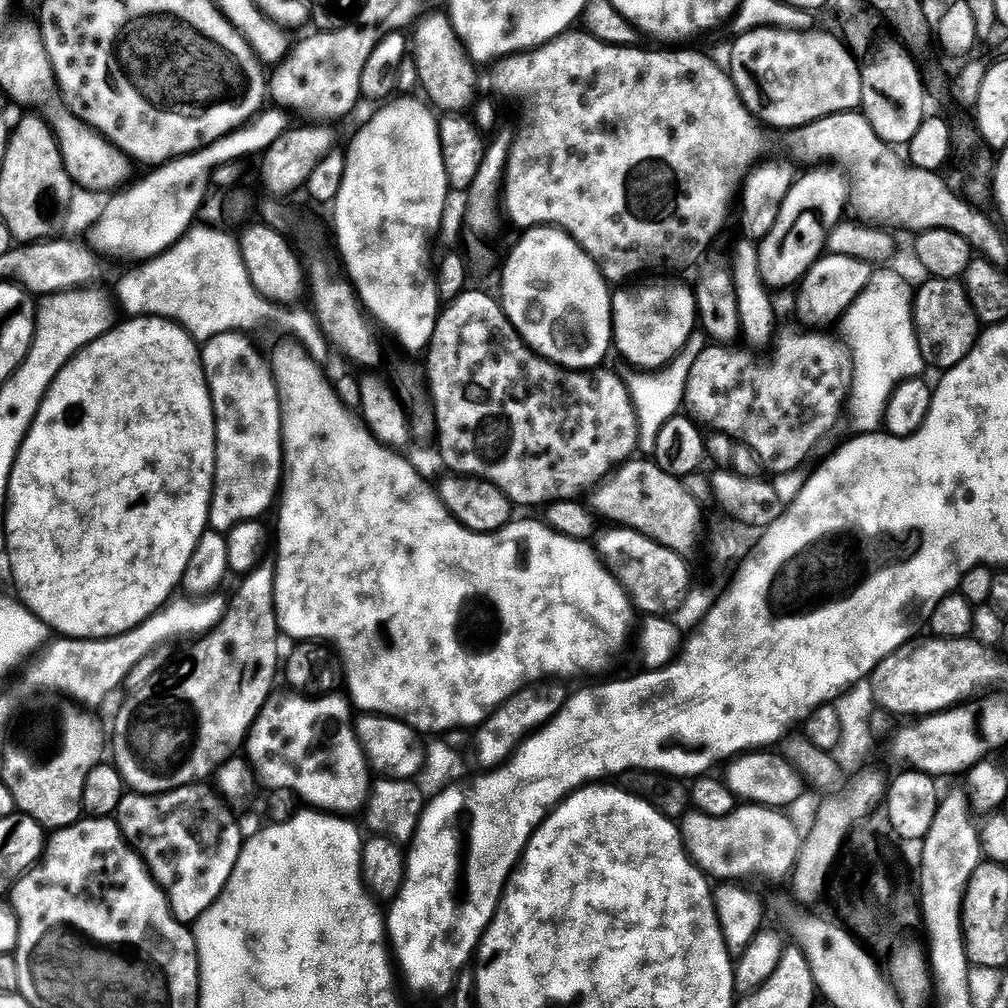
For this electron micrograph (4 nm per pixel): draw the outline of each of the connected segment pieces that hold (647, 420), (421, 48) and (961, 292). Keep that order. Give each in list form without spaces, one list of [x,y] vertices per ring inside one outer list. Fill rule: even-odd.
[[[697,328],[688,339],[688,345],[676,356],[666,368],[655,374],[638,374],[636,378],[629,379],[632,402],[635,413],[639,418],[639,446],[637,453],[642,456],[655,456],[658,452],[658,438],[667,422],[681,413],[684,406],[690,372],[694,368],[702,350],[708,347],[710,341],[704,330]]]
[[[432,10],[421,15],[413,27],[410,44],[415,64],[414,72],[419,77],[423,92],[425,90],[428,95],[432,96],[431,103],[439,111],[445,113],[461,113],[469,109],[474,100],[472,96],[478,70],[457,38],[457,32],[447,13]]]
[[[928,278],[925,281],[914,292],[918,346],[924,355],[925,365],[932,367],[933,364],[939,370],[947,370],[958,366],[958,362],[962,362],[962,358],[970,354],[982,335],[982,325],[974,314],[974,306],[960,280]]]

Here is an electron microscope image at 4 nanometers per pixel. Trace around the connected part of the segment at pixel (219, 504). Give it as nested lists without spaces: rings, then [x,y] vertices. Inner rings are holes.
[[[242,332],[218,334],[202,348],[206,382],[214,406],[216,419],[216,481],[212,487],[212,508],[208,511],[211,531],[227,534],[231,528],[247,520],[260,520],[268,507],[277,503],[286,476],[284,455],[284,427],[280,417],[280,392],[272,377],[272,365],[256,349],[251,335]]]

